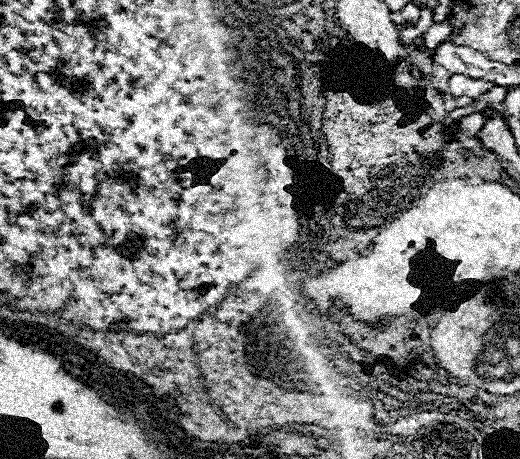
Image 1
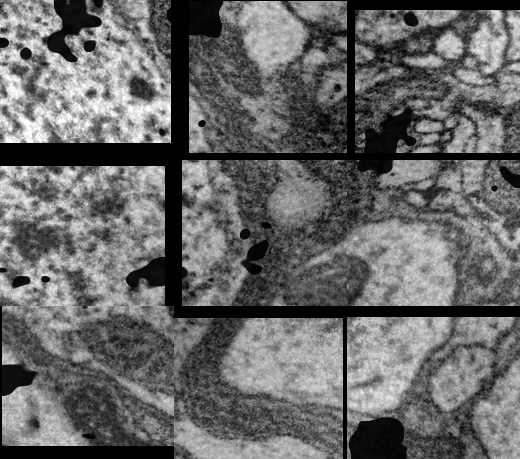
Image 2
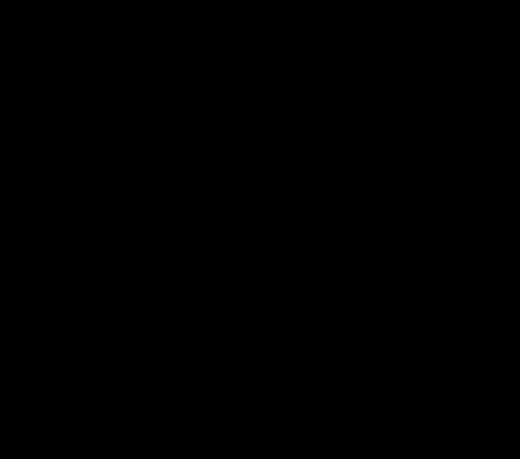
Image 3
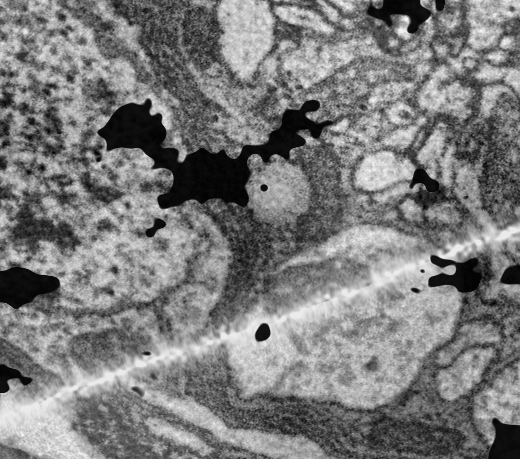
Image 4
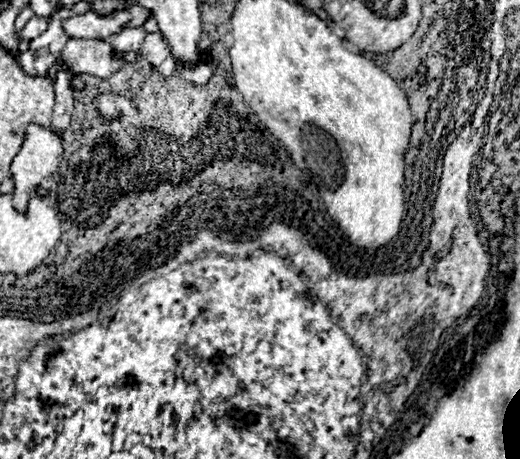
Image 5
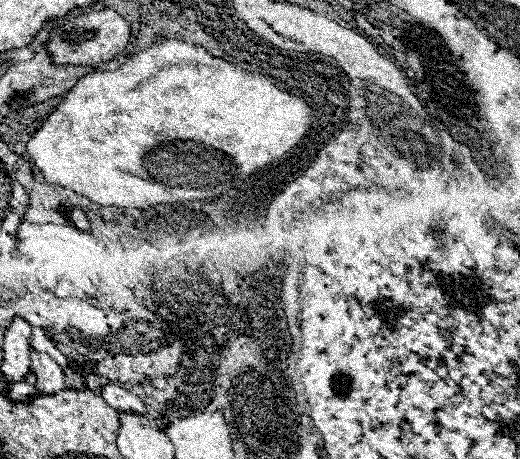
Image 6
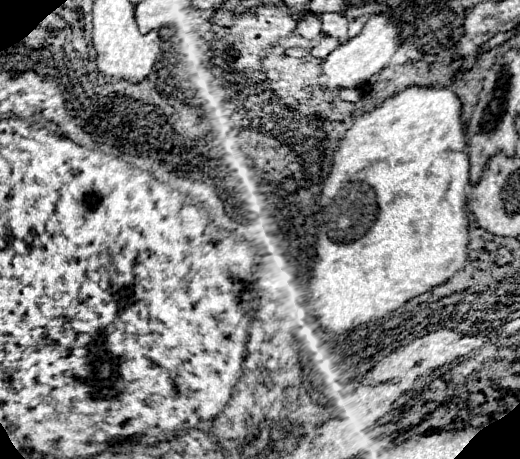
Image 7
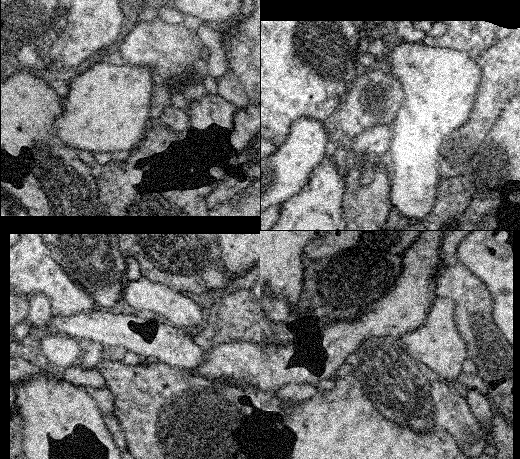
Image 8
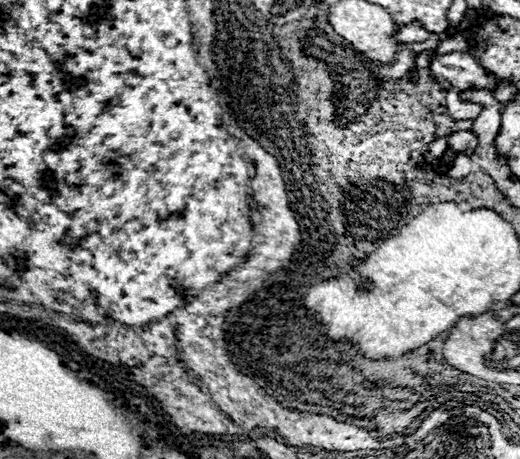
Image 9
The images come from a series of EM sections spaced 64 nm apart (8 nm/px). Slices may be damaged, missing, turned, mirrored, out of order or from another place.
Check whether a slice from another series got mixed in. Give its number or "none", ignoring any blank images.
8

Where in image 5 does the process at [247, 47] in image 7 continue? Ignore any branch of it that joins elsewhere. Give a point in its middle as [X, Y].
[107, 107]

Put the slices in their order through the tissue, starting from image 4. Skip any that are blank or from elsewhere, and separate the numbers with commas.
4, 2, 6, 7, 5, 9, 1

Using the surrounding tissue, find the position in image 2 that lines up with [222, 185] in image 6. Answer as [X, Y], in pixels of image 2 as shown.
[302, 275]

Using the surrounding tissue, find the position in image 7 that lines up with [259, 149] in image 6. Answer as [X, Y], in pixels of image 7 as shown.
[329, 272]

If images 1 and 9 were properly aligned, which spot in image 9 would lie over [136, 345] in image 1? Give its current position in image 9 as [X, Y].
[128, 335]

